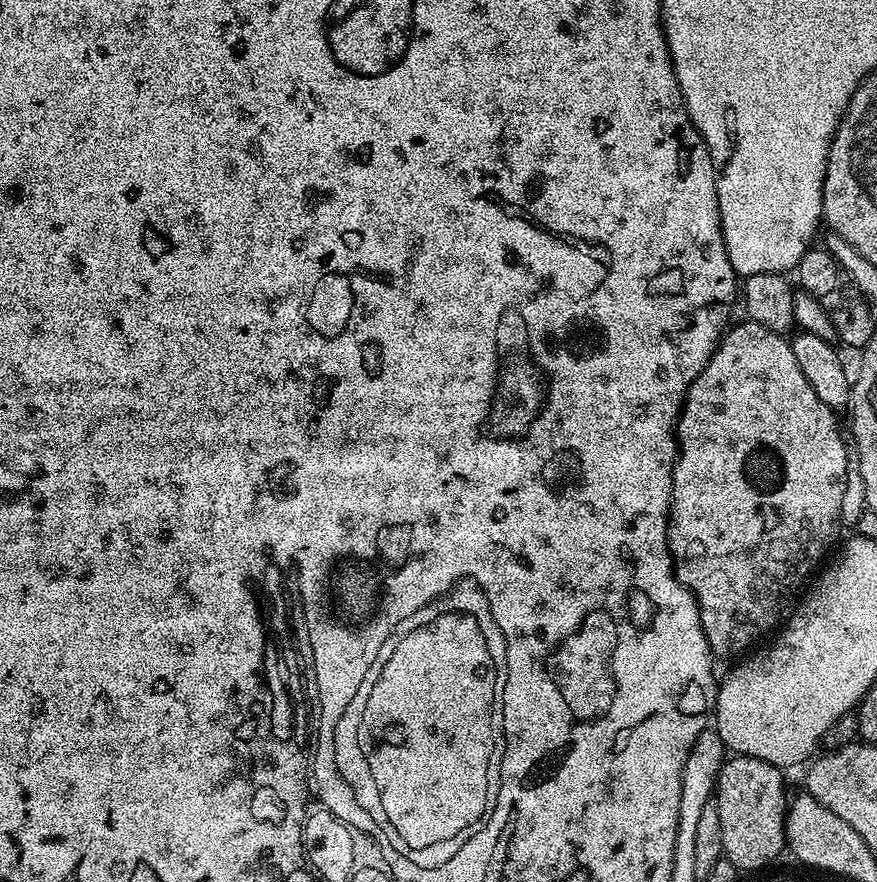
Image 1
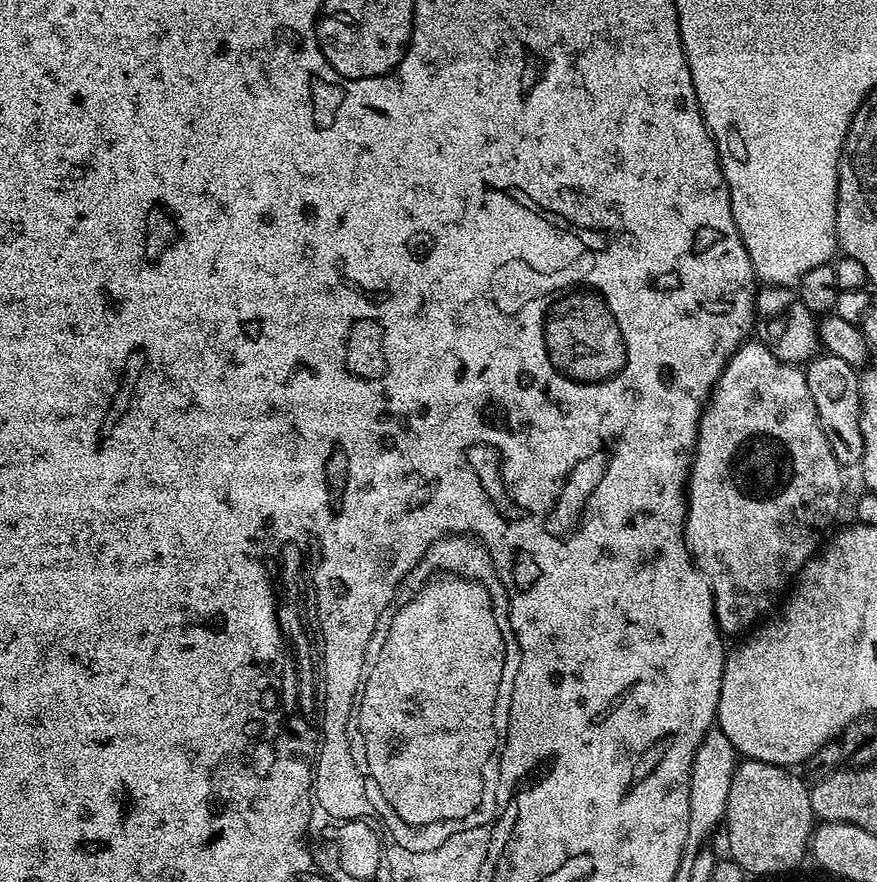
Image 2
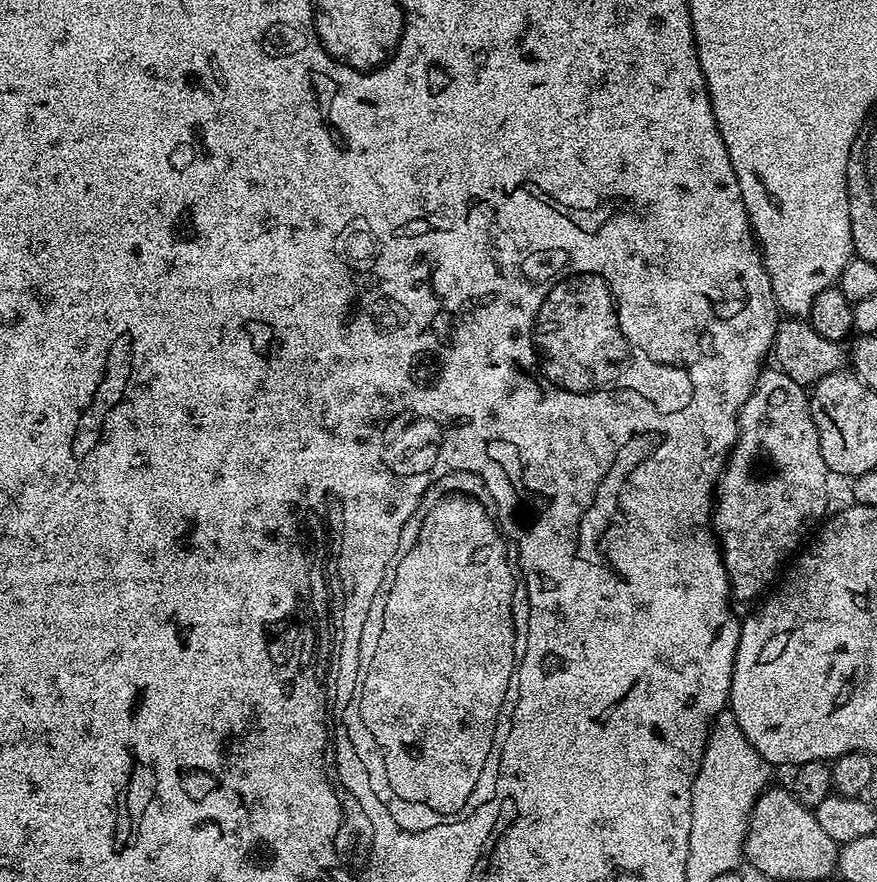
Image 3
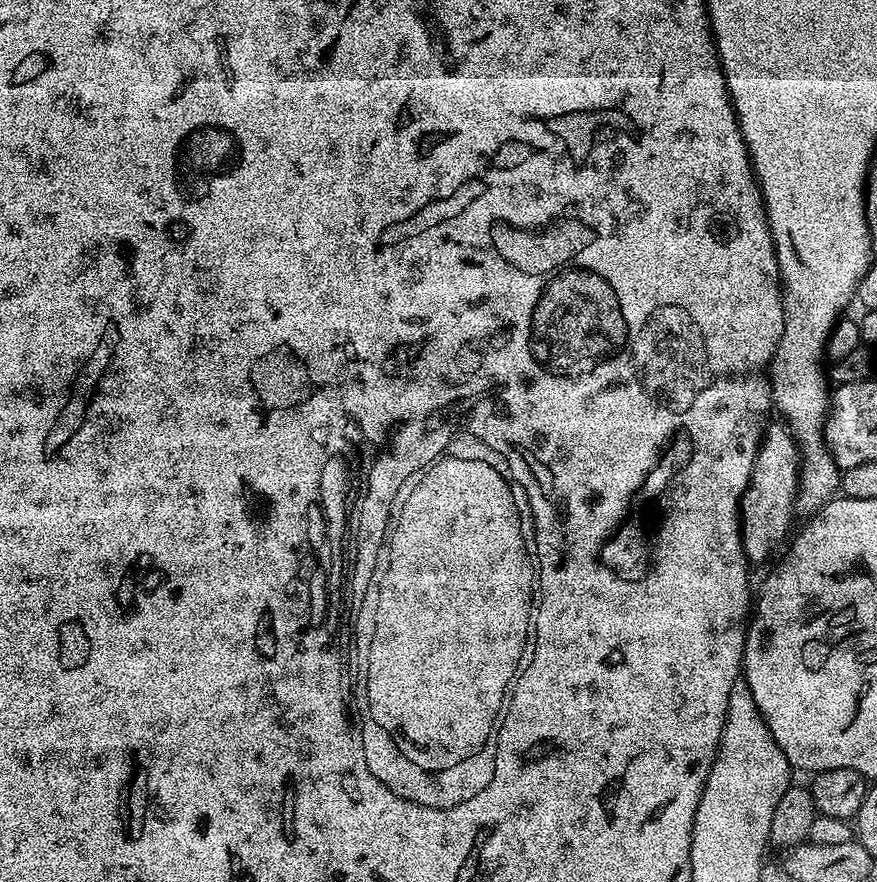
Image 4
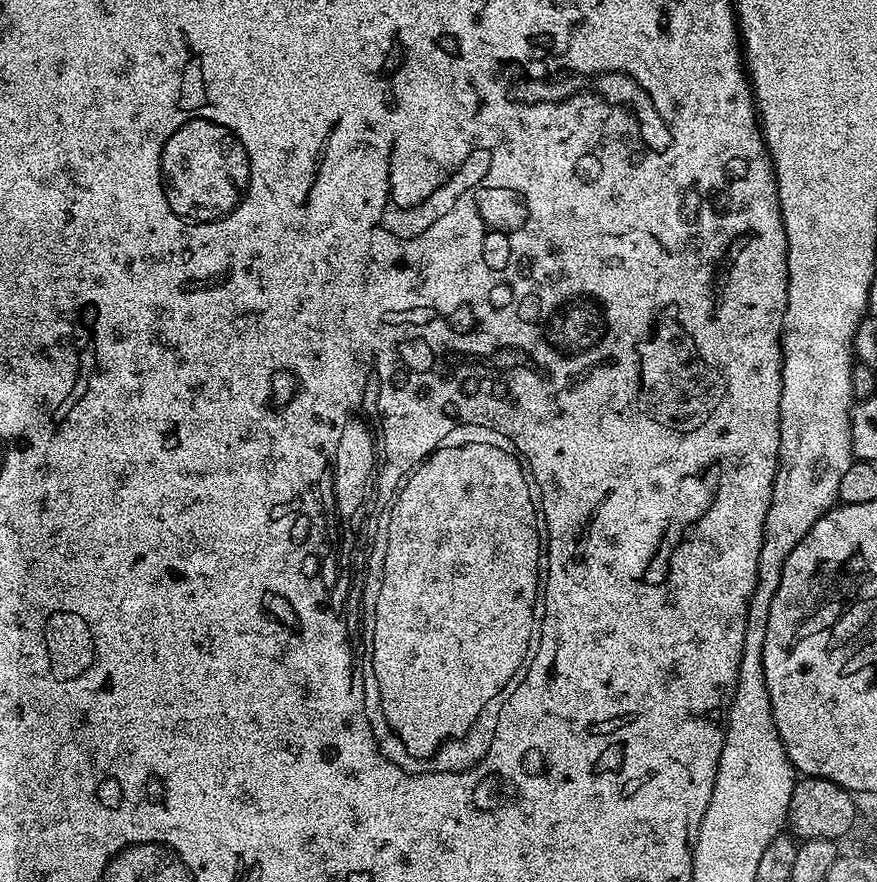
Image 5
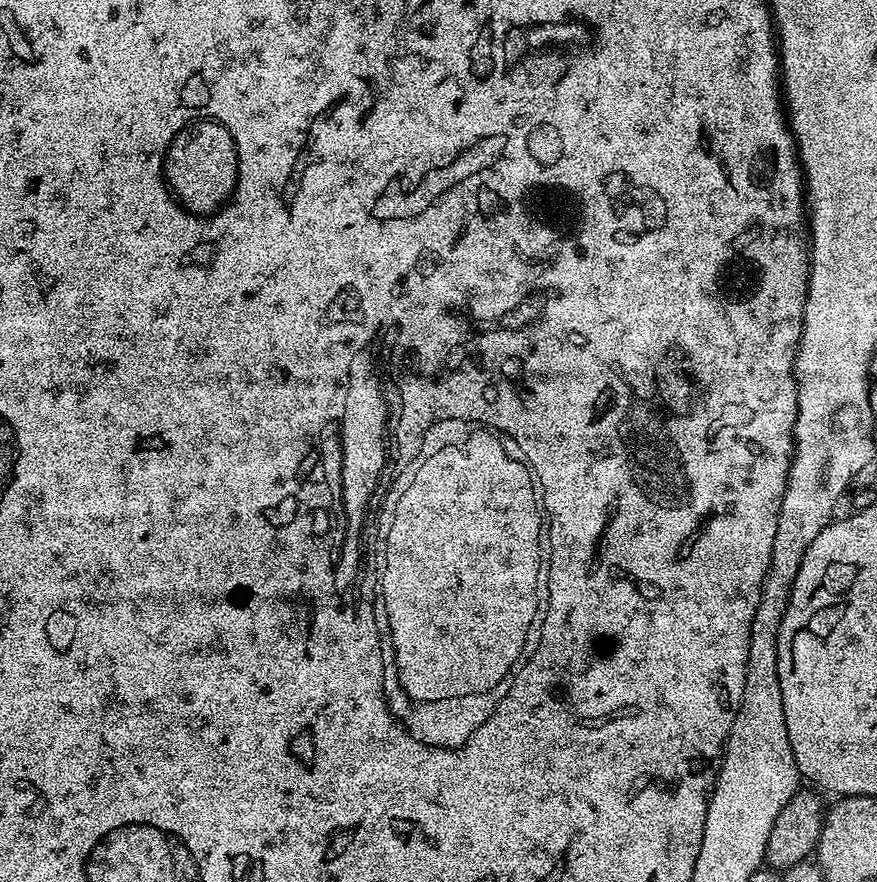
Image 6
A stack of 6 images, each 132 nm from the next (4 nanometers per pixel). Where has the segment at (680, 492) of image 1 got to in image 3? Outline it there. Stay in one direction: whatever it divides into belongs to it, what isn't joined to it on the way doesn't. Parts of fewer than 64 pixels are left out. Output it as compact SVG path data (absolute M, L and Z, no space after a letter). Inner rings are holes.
M761 371L750 398L746 398L742 406L736 444L728 455L728 462L714 493L712 528L718 537L720 551L724 554L728 584L737 601L752 600L760 595L763 597L773 587L772 579L781 575L789 557L805 543L804 535L808 531L811 533L829 511L830 473L818 446L818 430L814 426L812 411L808 408L809 393L805 385L794 382L794 378L790 378L785 372L768 371Z

